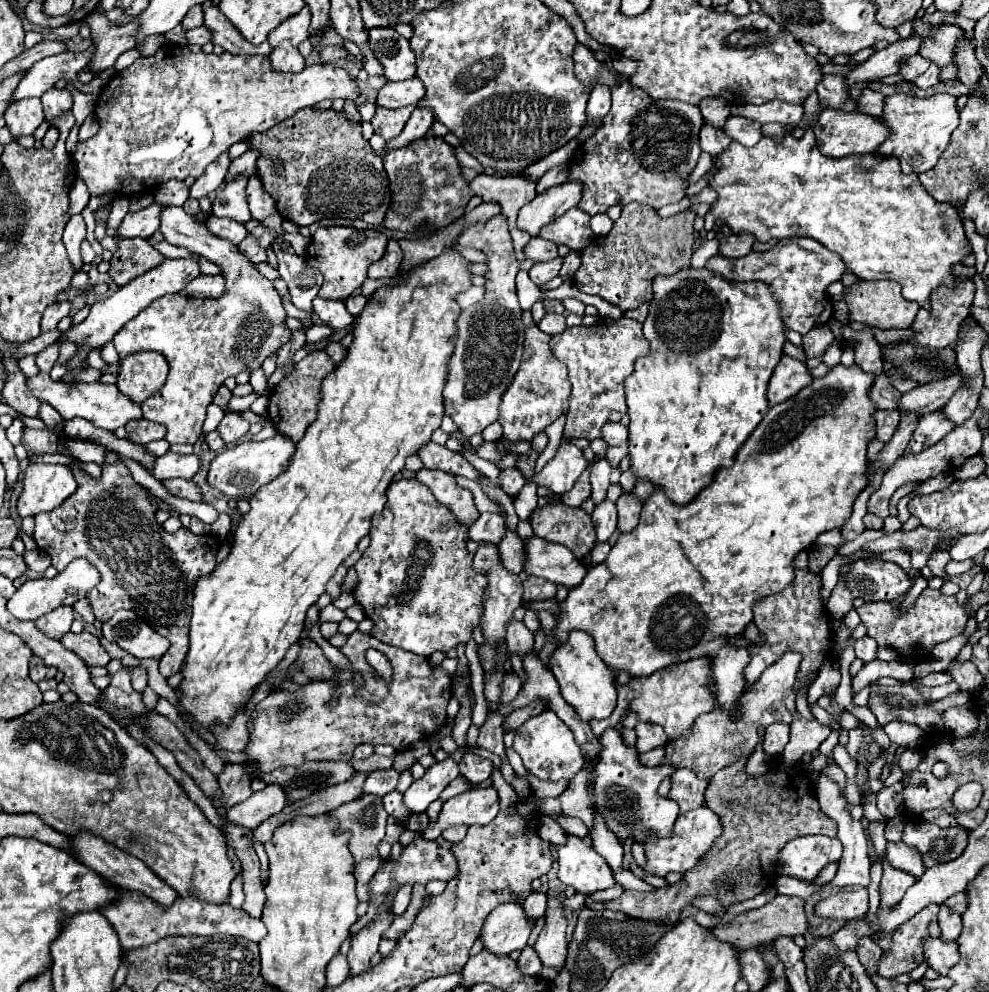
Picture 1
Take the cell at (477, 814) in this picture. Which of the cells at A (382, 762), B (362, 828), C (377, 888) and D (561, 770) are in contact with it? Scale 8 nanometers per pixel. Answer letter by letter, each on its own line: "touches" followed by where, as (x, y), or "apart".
A: apart
B: apart
C: touches (429, 840)
D: apart

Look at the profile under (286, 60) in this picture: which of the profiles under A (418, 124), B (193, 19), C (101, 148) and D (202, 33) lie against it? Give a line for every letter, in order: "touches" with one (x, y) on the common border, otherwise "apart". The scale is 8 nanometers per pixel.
A: apart
B: apart
C: touches (284, 72)
D: apart

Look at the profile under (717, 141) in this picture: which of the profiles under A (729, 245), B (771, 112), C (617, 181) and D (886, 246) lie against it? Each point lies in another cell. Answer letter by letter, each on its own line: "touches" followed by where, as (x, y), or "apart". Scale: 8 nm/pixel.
A: apart
B: apart
C: touches (698, 137)
D: touches (724, 150)

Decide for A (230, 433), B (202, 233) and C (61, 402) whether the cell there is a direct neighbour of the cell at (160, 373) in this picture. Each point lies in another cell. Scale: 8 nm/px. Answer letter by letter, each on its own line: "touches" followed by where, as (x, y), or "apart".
A: apart
B: touches (165, 360)
C: touches (125, 395)

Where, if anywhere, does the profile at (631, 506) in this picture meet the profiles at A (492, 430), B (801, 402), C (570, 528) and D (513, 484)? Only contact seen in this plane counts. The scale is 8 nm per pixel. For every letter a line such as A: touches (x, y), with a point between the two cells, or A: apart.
A: apart
B: touches (638, 520)
C: apart
D: apart

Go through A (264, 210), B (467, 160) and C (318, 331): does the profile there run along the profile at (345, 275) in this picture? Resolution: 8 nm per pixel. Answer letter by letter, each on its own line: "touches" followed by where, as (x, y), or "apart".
A: apart
B: apart
C: apart

